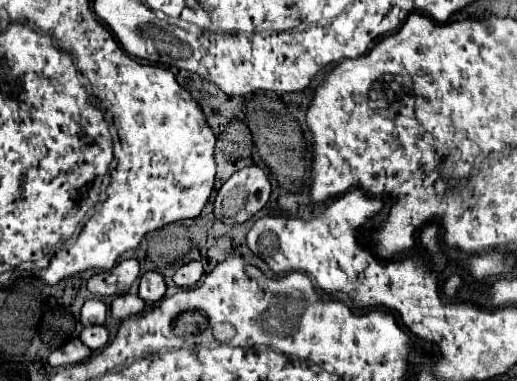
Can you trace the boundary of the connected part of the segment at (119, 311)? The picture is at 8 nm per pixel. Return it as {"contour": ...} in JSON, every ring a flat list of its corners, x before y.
{"contour":[[119,295,111,303,111,317,113,319,125,319,129,315,139,313,143,307,145,307,145,303,137,295]]}

